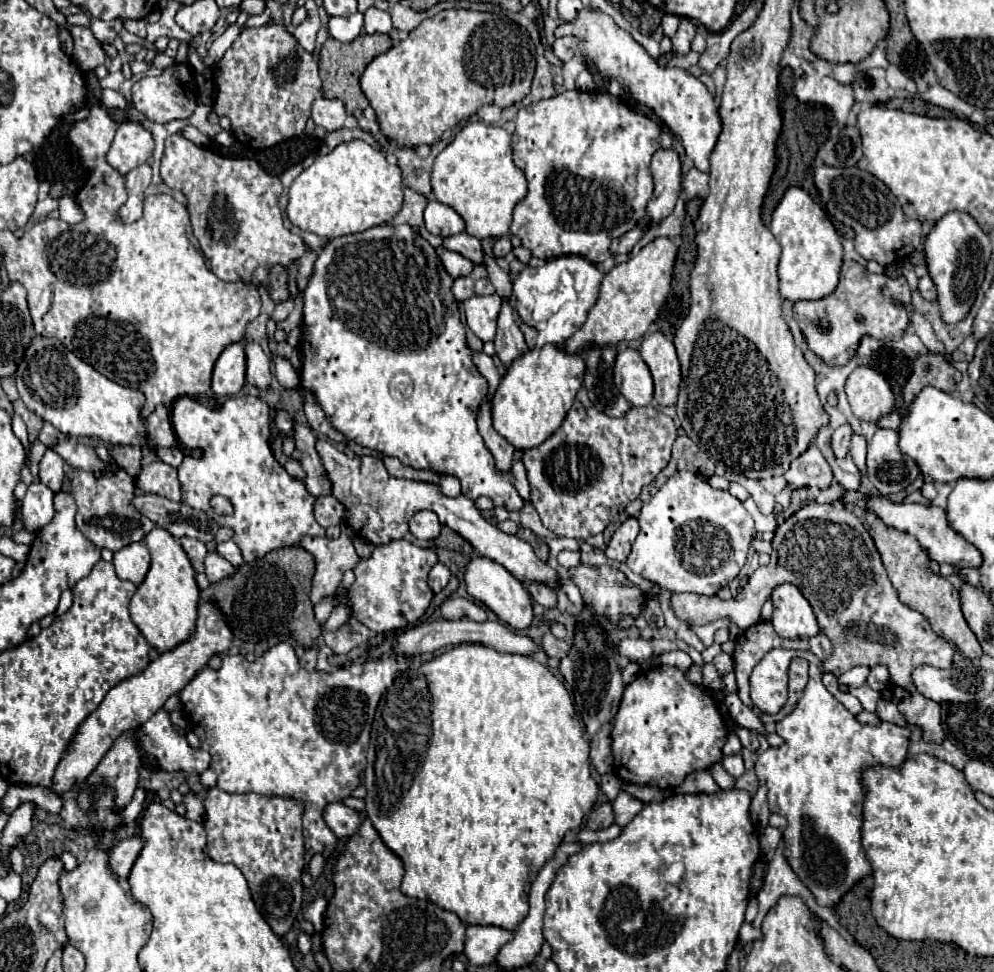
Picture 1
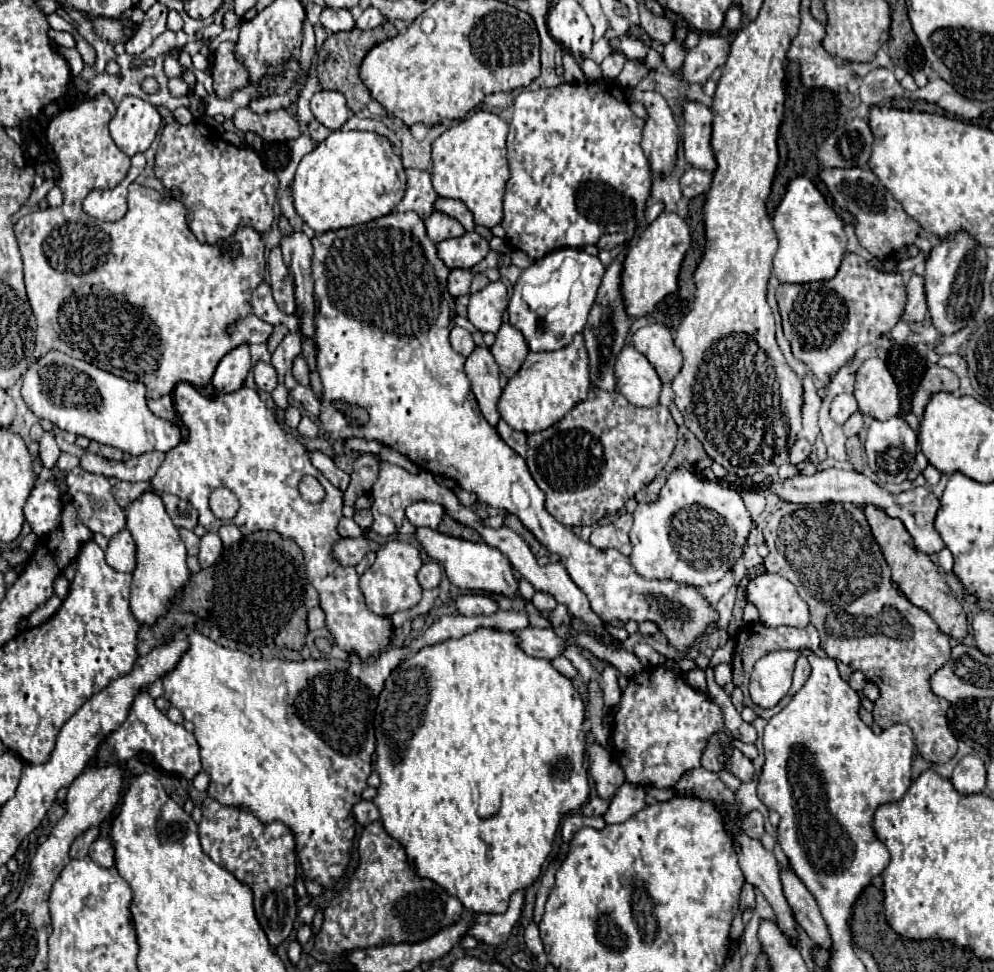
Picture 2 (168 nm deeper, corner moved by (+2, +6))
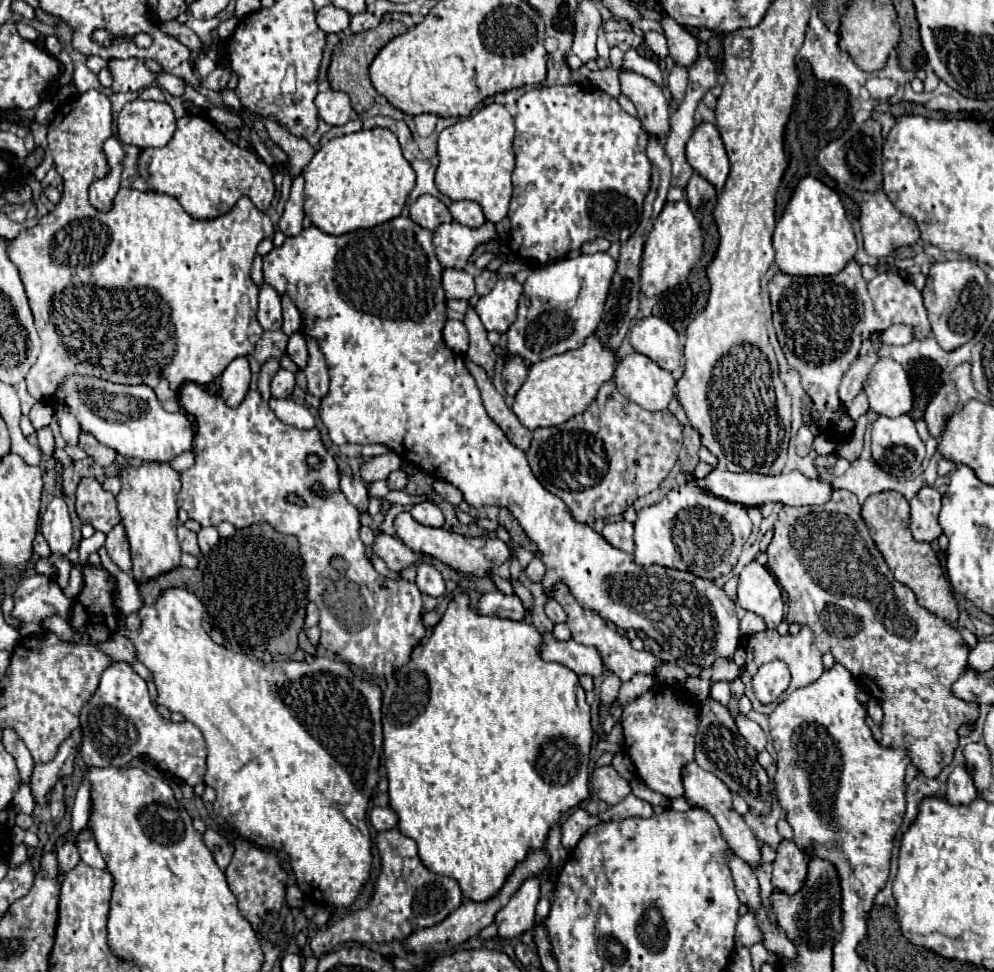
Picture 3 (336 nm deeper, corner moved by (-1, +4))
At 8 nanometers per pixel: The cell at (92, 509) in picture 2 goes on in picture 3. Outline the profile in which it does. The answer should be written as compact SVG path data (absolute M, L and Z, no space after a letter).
M93 477L81 479L77 487L77 513L83 523L91 523L97 531L109 533L119 521L121 515L117 511L117 501L111 493L107 493L99 481Z

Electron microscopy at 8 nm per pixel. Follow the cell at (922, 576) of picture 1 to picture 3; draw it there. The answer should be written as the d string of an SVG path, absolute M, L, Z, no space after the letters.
M897 491L875 493L875 495L869 495L867 501L863 503L861 517L863 517L877 549L881 551L883 559L887 561L893 577L915 593L917 603L921 607L925 607L933 615L945 619L947 623L955 625L955 621L959 617L959 609L957 609L957 601L951 593L949 581L943 575L943 567L939 565L939 559L937 559L935 551L931 549L931 545L925 541L921 541L921 543L915 541L909 531L909 501Z

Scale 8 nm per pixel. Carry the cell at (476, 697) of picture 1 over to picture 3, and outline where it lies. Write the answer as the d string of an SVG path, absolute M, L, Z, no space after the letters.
M459 593L449 601L447 611L433 627L433 635L421 651L415 653L407 665L397 669L395 687L387 687L387 691L383 691L383 751L389 779L389 807L399 815L399 831L417 843L419 857L427 869L457 879L465 897L471 901L487 901L493 897L515 865L527 857L527 851L543 847L551 825L559 821L561 813L569 811L589 795L589 751L593 729L585 691L571 669L559 663L543 661L539 657L539 647L541 633L535 625L479 615L471 607L469 595Z

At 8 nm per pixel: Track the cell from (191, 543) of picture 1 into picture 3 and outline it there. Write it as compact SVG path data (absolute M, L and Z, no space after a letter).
M179 525L177 529L177 539L181 543L181 549L185 553L191 553L191 555L199 555L199 545L197 545L197 535L193 531L189 531L185 525Z

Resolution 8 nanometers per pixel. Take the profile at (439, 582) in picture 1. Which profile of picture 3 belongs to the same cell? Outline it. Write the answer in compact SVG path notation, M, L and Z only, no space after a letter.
M421 563L417 567L417 579L415 579L417 587L421 593L431 595L431 597L441 597L445 593L445 581L441 577L441 573L429 565L429 563Z

